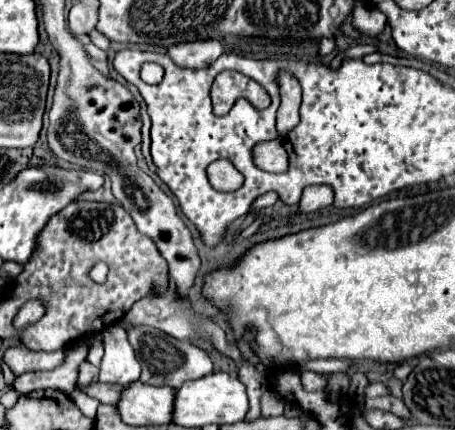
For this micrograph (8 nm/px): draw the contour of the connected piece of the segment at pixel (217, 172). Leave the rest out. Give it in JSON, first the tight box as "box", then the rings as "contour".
{"box":[207,160,243,192],"contour":[[[215,160],[207,168],[207,174],[209,174],[211,186],[221,192],[233,192],[233,190],[241,188],[241,184],[243,184],[241,172],[237,172],[237,168],[233,168],[233,164],[229,160]]]}

